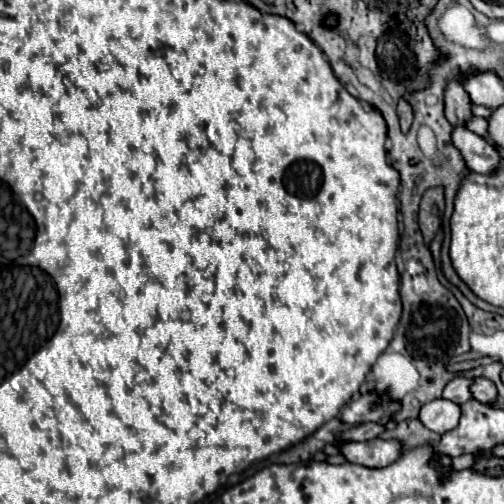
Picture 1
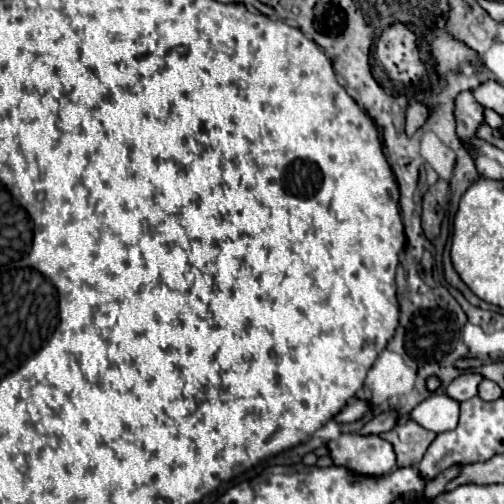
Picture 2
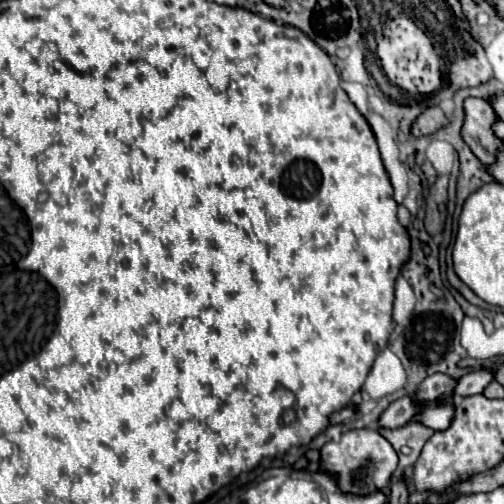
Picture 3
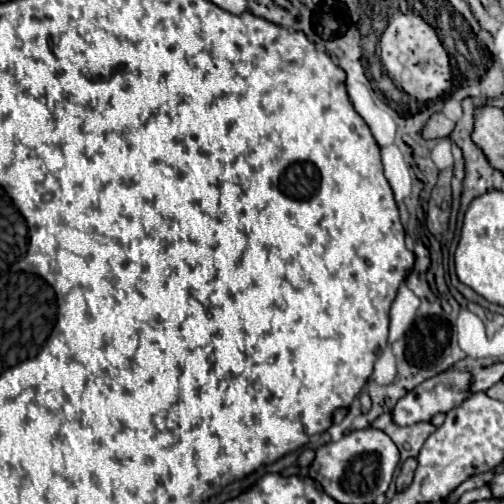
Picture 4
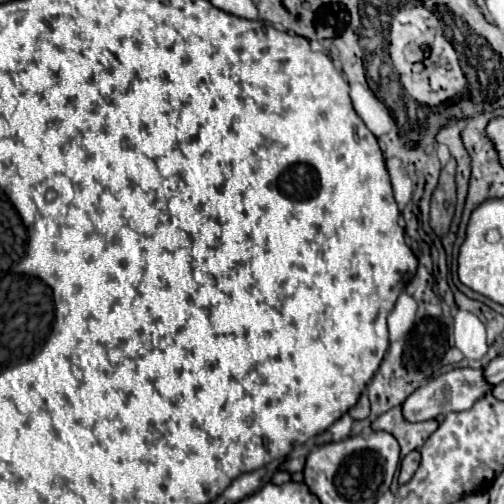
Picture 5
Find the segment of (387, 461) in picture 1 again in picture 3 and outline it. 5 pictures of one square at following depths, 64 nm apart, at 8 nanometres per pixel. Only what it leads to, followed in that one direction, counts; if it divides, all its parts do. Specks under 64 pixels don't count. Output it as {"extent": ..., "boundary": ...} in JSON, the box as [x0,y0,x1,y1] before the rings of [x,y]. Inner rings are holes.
{"extent":[320,428,398,496],"boundary":[[[374,428],[344,432],[340,442],[326,442],[320,448],[320,472],[332,474],[336,486],[344,494],[370,496],[374,492],[382,492],[388,486],[396,466],[398,466],[396,450]]]}

